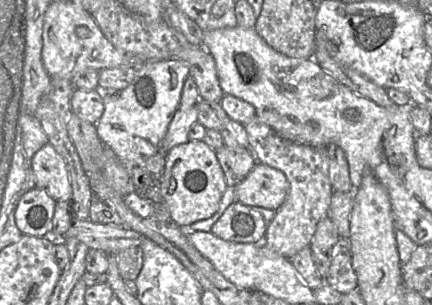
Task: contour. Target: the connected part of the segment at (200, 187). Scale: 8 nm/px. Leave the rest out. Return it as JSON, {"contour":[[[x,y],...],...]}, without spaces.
{"contour":[[[189,141],[168,152],[161,179],[161,201],[178,226],[189,226],[211,217],[218,210],[226,188],[216,151],[203,141]]]}

